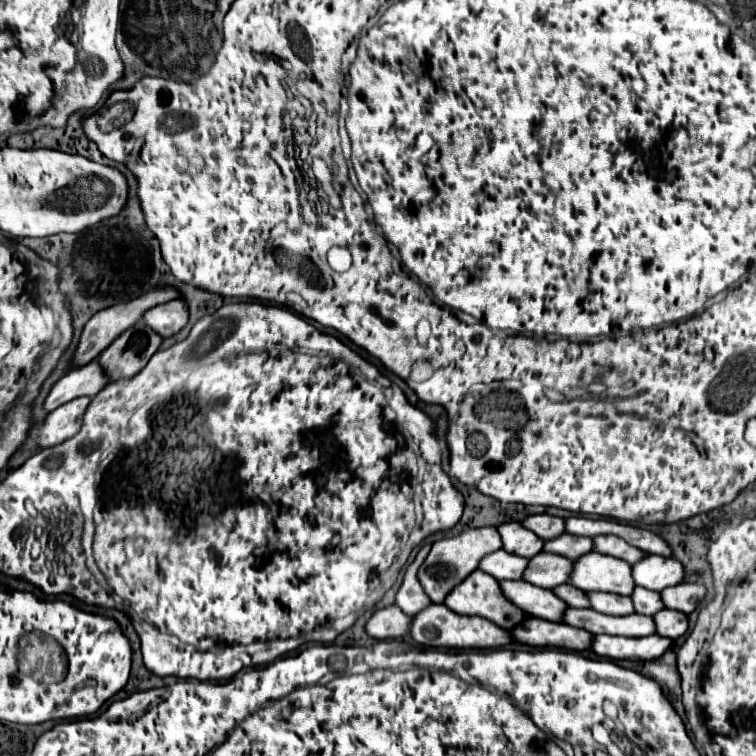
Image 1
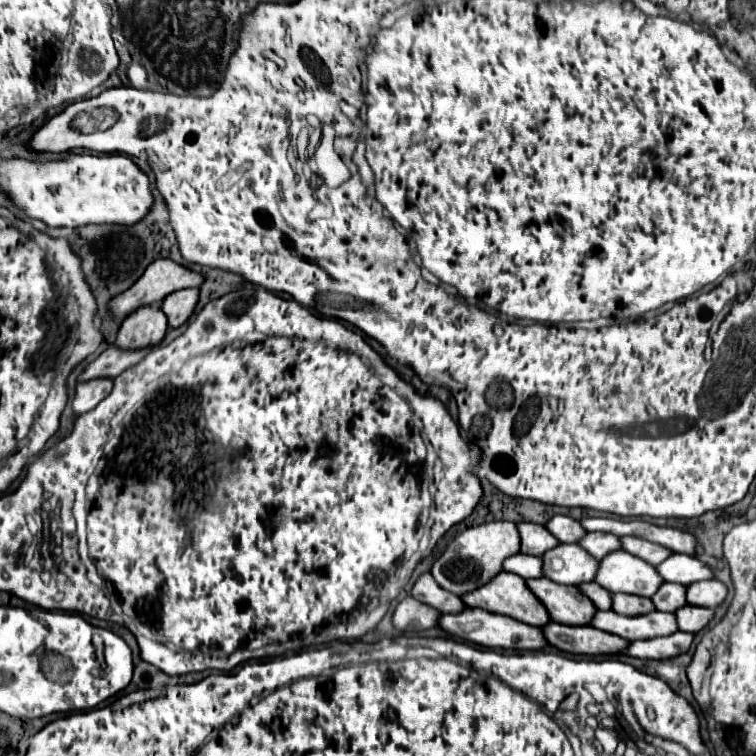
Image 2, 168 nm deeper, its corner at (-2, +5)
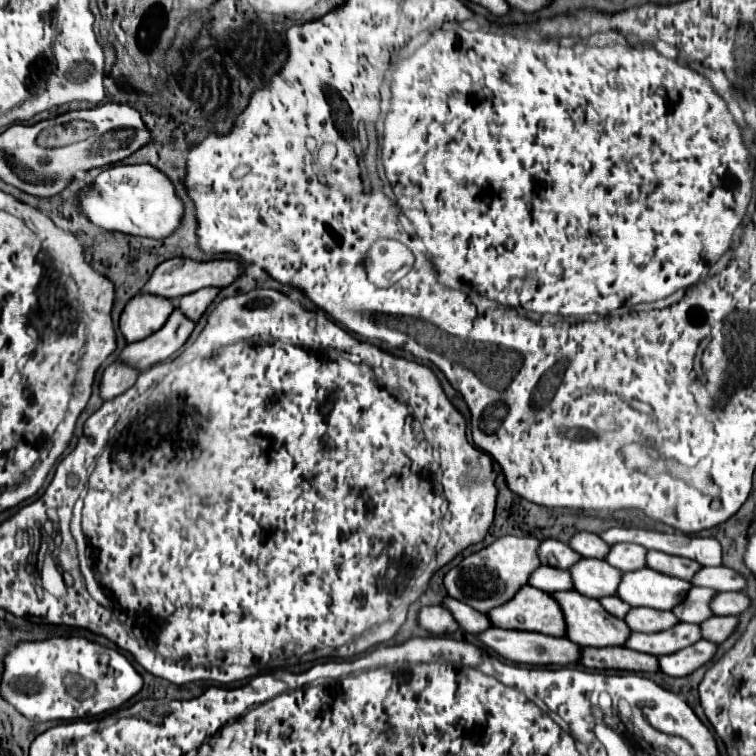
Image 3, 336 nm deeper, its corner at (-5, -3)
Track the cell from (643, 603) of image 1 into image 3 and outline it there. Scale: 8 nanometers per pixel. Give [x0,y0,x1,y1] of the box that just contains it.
[672,587,716,623]

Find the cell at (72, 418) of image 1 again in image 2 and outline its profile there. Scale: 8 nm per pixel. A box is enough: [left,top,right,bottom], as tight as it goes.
[73,379,113,415]

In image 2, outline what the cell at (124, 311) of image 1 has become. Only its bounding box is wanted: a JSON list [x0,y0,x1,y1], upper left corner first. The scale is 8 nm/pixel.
[111,259,203,319]

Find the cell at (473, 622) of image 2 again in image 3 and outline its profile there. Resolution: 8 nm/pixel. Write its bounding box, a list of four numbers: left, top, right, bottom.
[476,627,578,665]

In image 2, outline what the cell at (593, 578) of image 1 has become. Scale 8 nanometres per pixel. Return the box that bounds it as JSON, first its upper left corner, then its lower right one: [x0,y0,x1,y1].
[595,551,663,597]

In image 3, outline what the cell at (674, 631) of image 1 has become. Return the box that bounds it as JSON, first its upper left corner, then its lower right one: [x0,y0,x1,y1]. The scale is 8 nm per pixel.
[700,617,738,643]

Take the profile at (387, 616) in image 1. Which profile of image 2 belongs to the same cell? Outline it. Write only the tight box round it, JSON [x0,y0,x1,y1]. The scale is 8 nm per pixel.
[393,595,439,631]

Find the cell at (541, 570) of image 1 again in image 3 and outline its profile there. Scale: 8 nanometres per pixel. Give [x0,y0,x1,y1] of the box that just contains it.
[568,559,622,597]

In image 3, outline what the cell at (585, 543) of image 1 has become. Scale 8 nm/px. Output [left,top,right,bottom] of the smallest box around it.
[606,543,646,571]

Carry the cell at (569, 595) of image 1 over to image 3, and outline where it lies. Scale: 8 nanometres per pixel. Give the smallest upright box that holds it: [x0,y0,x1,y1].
[598,595,630,619]

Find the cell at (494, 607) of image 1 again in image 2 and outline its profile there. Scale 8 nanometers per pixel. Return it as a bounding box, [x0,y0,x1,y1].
[461,571,551,627]

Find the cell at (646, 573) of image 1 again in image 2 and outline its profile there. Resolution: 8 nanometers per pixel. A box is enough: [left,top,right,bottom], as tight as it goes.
[657,553,713,585]

